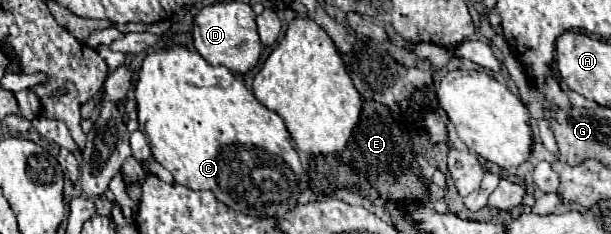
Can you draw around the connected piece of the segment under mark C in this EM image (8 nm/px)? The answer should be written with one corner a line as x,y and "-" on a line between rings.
184,46
148,52
138,84
138,122
150,142
154,160
170,170
178,184
190,190
210,190
220,202
250,216
282,216
308,190
308,174
290,144
284,120
256,100
256,96
224,66
210,66
198,52

